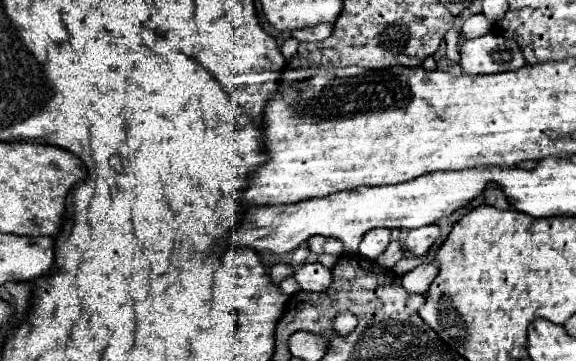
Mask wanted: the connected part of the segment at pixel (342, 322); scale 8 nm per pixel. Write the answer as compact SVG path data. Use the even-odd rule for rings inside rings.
M338 313L334 319L334 333L344 337L348 333L352 333L352 329L356 329L358 319L352 313Z

